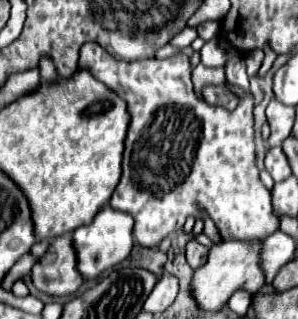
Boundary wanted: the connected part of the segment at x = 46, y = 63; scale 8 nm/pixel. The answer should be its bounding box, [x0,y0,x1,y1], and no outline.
[38,57,58,81]

